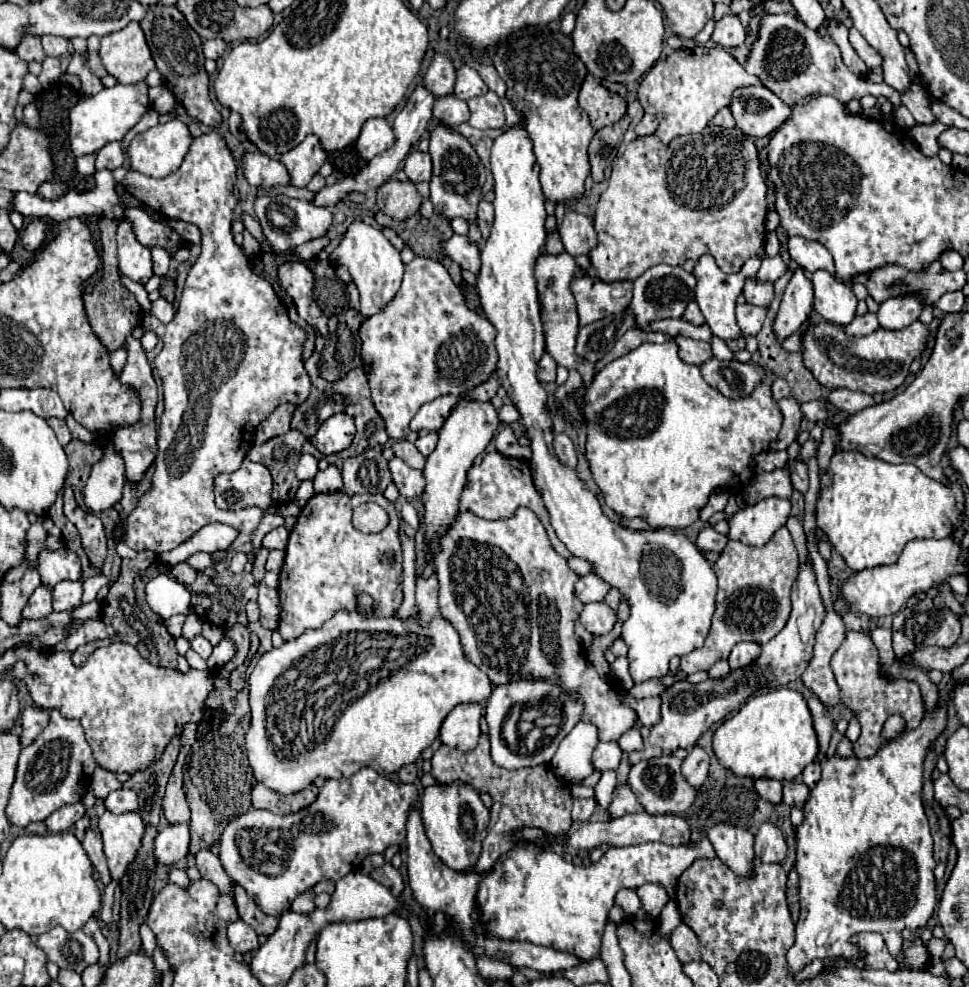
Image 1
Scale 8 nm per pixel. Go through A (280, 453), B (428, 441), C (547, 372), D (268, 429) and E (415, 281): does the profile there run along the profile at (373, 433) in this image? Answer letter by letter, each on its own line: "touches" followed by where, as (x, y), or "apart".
A: touches (303, 434)
B: apart
C: apart
D: touches (291, 418)
E: touches (373, 403)

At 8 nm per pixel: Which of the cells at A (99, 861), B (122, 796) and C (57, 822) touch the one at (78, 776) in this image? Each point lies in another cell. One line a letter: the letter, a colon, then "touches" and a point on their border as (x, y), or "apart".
A: apart
B: apart
C: touches (59, 808)

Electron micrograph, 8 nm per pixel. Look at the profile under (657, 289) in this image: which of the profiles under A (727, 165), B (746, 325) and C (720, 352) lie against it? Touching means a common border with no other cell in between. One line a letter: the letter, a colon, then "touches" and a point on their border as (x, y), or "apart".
A: touches (655, 265)
B: apart
C: apart

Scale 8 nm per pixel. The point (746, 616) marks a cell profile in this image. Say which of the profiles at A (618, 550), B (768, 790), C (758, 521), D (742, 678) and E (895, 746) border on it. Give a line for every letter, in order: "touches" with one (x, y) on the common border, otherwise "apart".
A: touches (711, 615)
B: apart
C: touches (762, 544)
D: touches (790, 605)
E: apart

